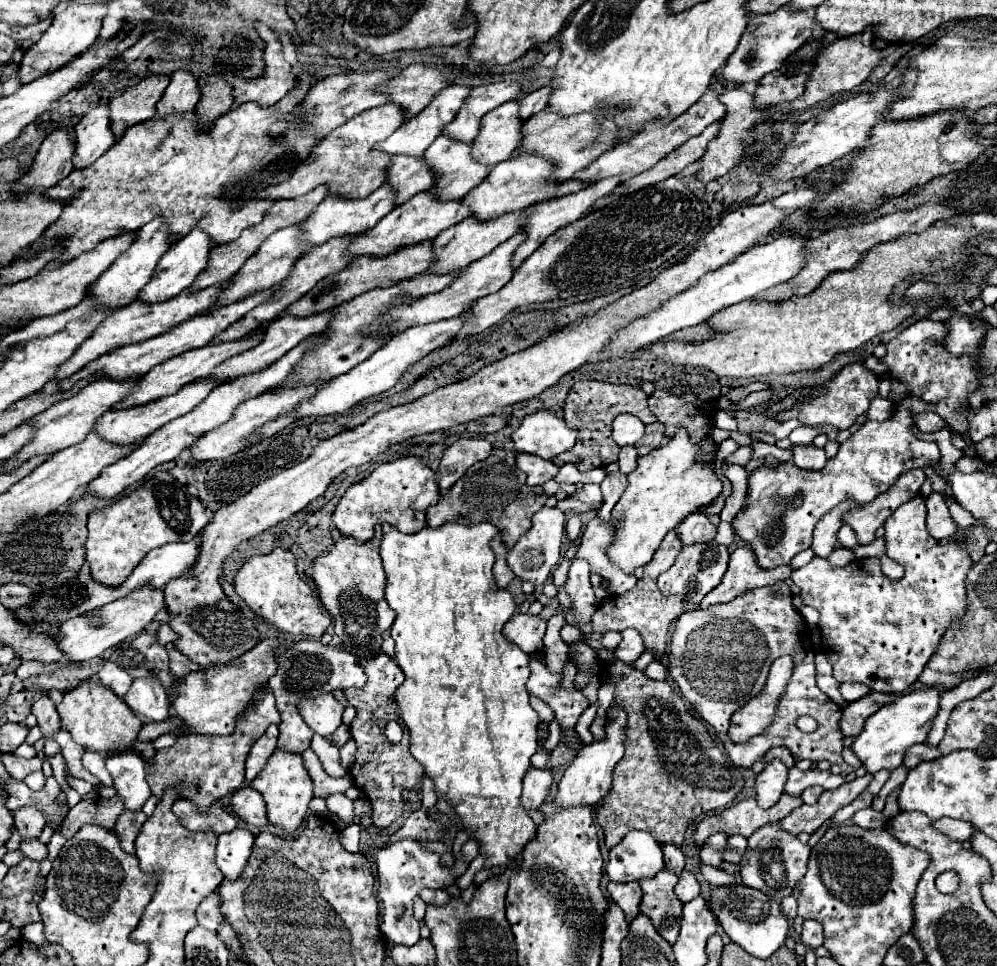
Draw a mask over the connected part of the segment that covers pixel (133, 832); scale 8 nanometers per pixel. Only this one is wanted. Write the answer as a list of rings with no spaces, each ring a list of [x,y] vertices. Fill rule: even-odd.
[[[123,810],[123,814],[119,816],[117,824],[115,824],[115,832],[121,836],[121,848],[129,854],[135,854],[135,838],[143,826],[143,822],[147,820],[145,812],[141,810]]]

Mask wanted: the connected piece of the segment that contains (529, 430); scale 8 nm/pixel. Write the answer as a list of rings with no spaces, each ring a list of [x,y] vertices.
[[[539,410],[525,416],[521,426],[511,434],[517,452],[527,452],[551,460],[569,450],[577,440],[579,430],[571,428],[559,412]]]

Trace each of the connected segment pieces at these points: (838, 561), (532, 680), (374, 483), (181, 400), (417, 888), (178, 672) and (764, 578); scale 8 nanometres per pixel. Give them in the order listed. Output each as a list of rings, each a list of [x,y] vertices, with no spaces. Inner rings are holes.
[[[837,548],[827,560],[829,560],[831,564],[835,564],[835,566],[847,566],[849,562],[855,560],[855,554],[853,554],[851,550],[847,550],[847,548]]]
[[[529,654],[529,668],[529,694],[541,698],[555,712],[555,720],[561,728],[561,742],[565,742],[569,748],[575,748],[577,744],[581,744],[581,738],[575,732],[575,724],[579,716],[589,708],[589,700],[581,694],[581,690],[565,690],[559,684],[561,678],[557,674],[551,674],[541,654]]]
[[[403,456],[393,462],[381,464],[367,478],[351,484],[333,512],[333,524],[341,534],[353,536],[359,542],[367,542],[371,540],[373,528],[379,524],[379,520],[383,516],[393,516],[393,512],[397,512],[399,532],[415,534],[427,524],[427,508],[437,502],[439,488],[435,482],[435,472],[423,462],[421,456]]]
[[[195,380],[195,382],[189,382],[185,384],[183,388],[179,388],[173,396],[165,396],[165,398],[157,398],[157,400],[151,400],[147,404],[139,404],[139,406],[131,406],[131,408],[125,408],[125,410],[111,410],[107,412],[107,416],[101,416],[99,418],[99,424],[95,424],[95,430],[107,440],[107,442],[117,442],[117,444],[131,444],[131,442],[141,442],[145,440],[151,432],[155,432],[157,428],[161,428],[163,424],[191,412],[197,404],[201,404],[209,392],[213,388],[217,388],[221,382],[219,380]]]
[[[403,838],[383,848],[369,848],[369,856],[377,866],[379,890],[377,898],[383,902],[383,922],[381,932],[393,944],[413,946],[419,942],[421,922],[413,916],[413,902],[423,888],[447,888],[455,884],[455,876],[451,868],[439,862],[439,854],[425,848],[425,840]]]
[[[167,644],[167,652],[169,652],[169,672],[171,672],[171,676],[177,680],[179,676],[183,676],[185,672],[191,672],[193,668],[199,668],[199,666],[195,666],[195,662],[191,662],[191,660],[187,660],[185,656],[181,656],[181,652],[177,652],[175,650],[175,646],[173,644]]]
[[[737,546],[731,552],[729,568],[727,568],[727,576],[723,576],[723,584],[719,584],[719,588],[715,588],[715,592],[711,592],[711,596],[707,596],[707,600],[703,600],[699,608],[709,608],[719,602],[731,602],[747,590],[785,581],[791,574],[792,568],[789,564],[778,566],[777,570],[771,572],[763,572],[757,566],[757,558],[753,550],[749,546]]]

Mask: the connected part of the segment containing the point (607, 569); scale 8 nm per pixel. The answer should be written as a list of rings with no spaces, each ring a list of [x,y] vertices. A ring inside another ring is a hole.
[[[595,516],[585,526],[579,542],[579,552],[577,552],[577,556],[583,556],[591,564],[591,572],[597,572],[599,576],[611,582],[609,594],[613,596],[627,592],[637,582],[635,576],[621,572],[607,556],[607,548],[613,544],[613,536],[615,536],[615,524],[617,524],[615,518],[611,518],[609,522],[603,522],[599,516]]]

